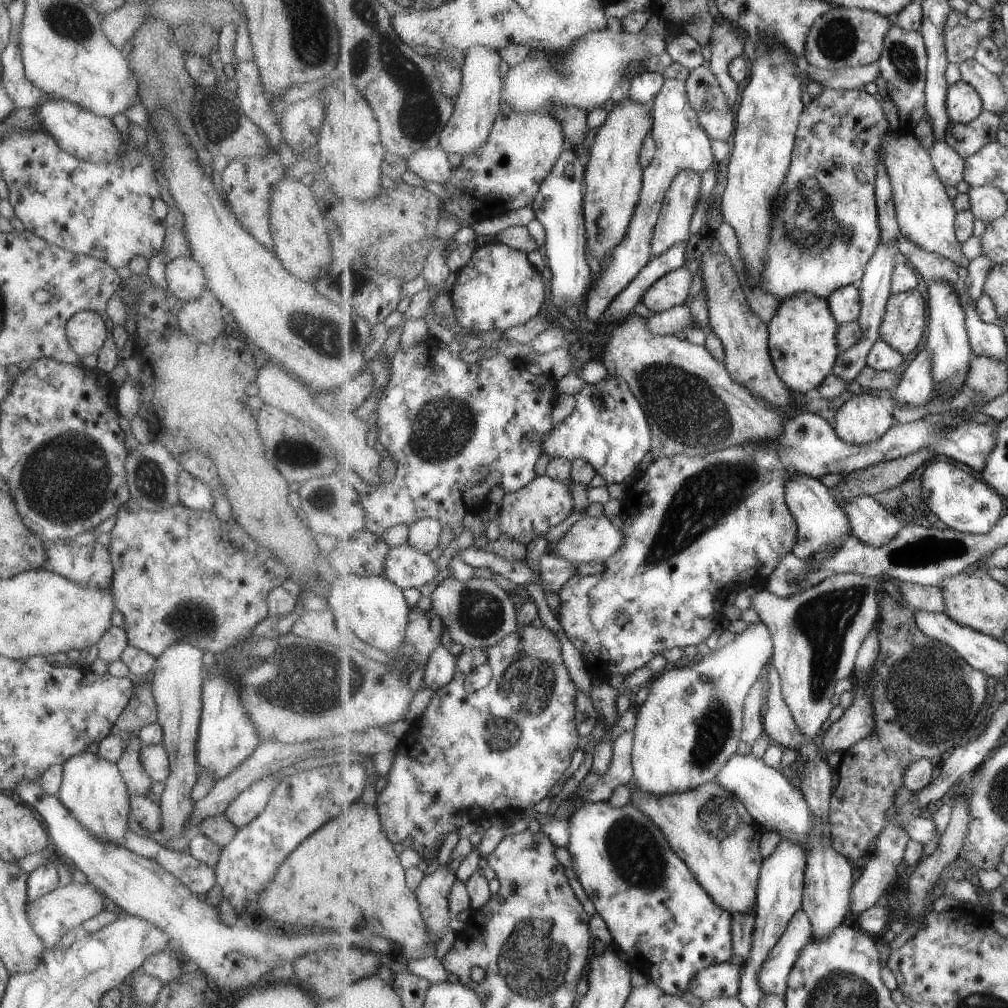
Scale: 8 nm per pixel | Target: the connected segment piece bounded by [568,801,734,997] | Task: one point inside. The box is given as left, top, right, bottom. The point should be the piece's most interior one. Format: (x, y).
(657, 912)

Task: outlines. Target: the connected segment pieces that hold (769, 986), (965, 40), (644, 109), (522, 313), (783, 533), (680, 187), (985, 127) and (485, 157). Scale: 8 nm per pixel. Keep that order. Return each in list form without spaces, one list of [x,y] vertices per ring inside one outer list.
[[[801,908],[795,913],[784,936],[771,950],[771,955],[759,972],[759,984],[766,995],[785,996],[789,975],[797,962],[797,958],[801,956],[803,948],[812,939],[811,918]]]
[[[953,9],[945,28],[949,62],[961,64],[961,62],[967,59],[975,58],[975,52],[977,52],[979,44],[993,32],[993,22],[995,22],[995,18],[987,17],[986,14],[978,21],[973,21],[970,20],[965,13]]]
[[[624,97],[608,108],[607,118],[599,128],[593,146],[589,149],[590,160],[586,167],[586,195],[584,214],[589,252],[598,260],[623,242],[639,205],[644,186],[644,167],[641,166],[641,152],[647,137],[651,134],[653,106],[639,104]]]
[[[499,240],[475,248],[469,266],[469,280],[457,278],[450,293],[456,308],[457,321],[464,331],[471,335],[478,332],[489,332],[499,328],[508,328],[525,324],[534,316],[541,313],[541,306],[547,298],[545,280],[541,272],[529,262],[528,252],[517,250]]]
[[[802,412],[798,416],[787,420],[786,430],[783,430],[781,436],[777,436],[777,440],[769,440],[769,442],[763,442],[763,444],[741,444],[741,446],[732,446],[731,448],[727,448],[727,450],[720,450],[707,455],[695,455],[692,457],[688,454],[678,454],[674,457],[659,457],[654,459],[646,471],[642,473],[642,476],[639,476],[637,480],[632,480],[630,485],[627,486],[627,492],[622,504],[624,524],[620,528],[623,530],[623,534],[627,536],[625,546],[617,554],[613,554],[611,558],[608,558],[604,562],[607,570],[603,574],[581,576],[581,574],[575,573],[571,576],[571,580],[559,592],[561,608],[559,608],[557,620],[560,622],[570,642],[580,651],[585,667],[592,675],[595,675],[602,681],[613,676],[631,674],[635,670],[643,668],[653,656],[657,656],[657,654],[661,655],[661,652],[665,652],[665,650],[671,650],[677,646],[679,648],[687,648],[687,646],[691,645],[697,646],[703,643],[704,640],[707,640],[713,634],[713,631],[720,626],[720,622],[723,620],[723,608],[726,605],[727,597],[731,590],[737,590],[739,586],[752,586],[756,589],[765,588],[771,574],[773,574],[773,570],[777,568],[779,562],[787,554],[793,552],[793,548],[795,548],[795,544],[799,540],[799,529],[792,510],[789,510],[785,492],[787,492],[789,480],[795,474],[807,474],[807,476],[813,476],[813,478],[817,479],[823,478],[823,476],[831,473],[846,475],[852,473],[854,470],[863,470],[868,466],[875,466],[882,462],[905,458],[909,454],[915,454],[921,448],[929,448],[936,455],[941,454],[941,456],[947,456],[947,458],[961,462],[978,475],[985,470],[989,455],[992,450],[995,450],[997,424],[999,422],[994,418],[989,418],[985,423],[977,423],[967,418],[961,420],[957,428],[953,428],[953,426],[947,423],[942,424],[942,422],[930,424],[922,418],[911,423],[897,423],[889,429],[889,432],[884,437],[879,438],[879,440],[870,442],[869,444],[857,445],[845,442],[845,440],[839,438],[836,430],[831,428],[831,424],[825,418],[821,418],[817,414]]]
[[[683,170],[673,179],[673,184],[662,202],[659,222],[653,230],[653,242],[651,242],[653,258],[683,243],[691,235],[689,222],[695,214],[699,198],[701,174],[697,170]]]
[[[984,111],[973,122],[952,123],[947,130],[946,141],[966,159],[997,140],[997,132],[1001,128],[1001,116]]]
[[[503,99],[487,144],[481,146],[473,155],[463,154],[463,164],[459,168],[453,168],[453,176],[445,184],[449,199],[441,200],[441,214],[450,217],[452,215],[461,226],[471,227],[479,216],[491,216],[493,208],[495,212],[505,212],[532,206],[541,184],[545,182],[555,162],[564,152],[564,144],[564,126],[556,116],[543,112],[517,112]]]

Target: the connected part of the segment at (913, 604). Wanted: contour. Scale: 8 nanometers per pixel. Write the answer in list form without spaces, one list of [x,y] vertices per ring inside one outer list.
[[[899,581],[899,592],[903,602],[913,610],[945,613],[945,596],[938,586]]]

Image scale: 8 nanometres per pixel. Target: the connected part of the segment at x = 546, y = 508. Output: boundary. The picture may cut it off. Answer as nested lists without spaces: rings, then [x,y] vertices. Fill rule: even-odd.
[[[549,475],[537,477],[531,484],[517,492],[505,493],[497,512],[498,524],[503,534],[527,546],[537,536],[547,534],[553,526],[561,524],[575,509],[575,501],[570,487],[565,482],[553,480]]]

